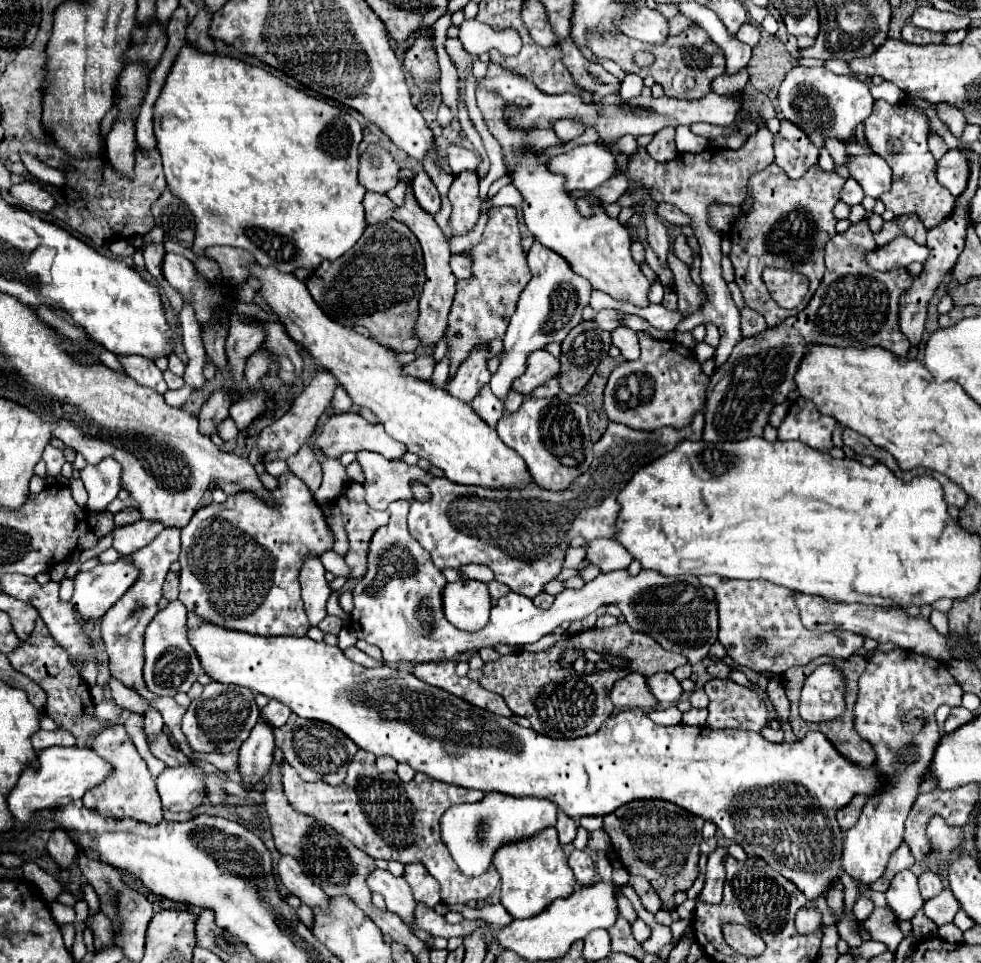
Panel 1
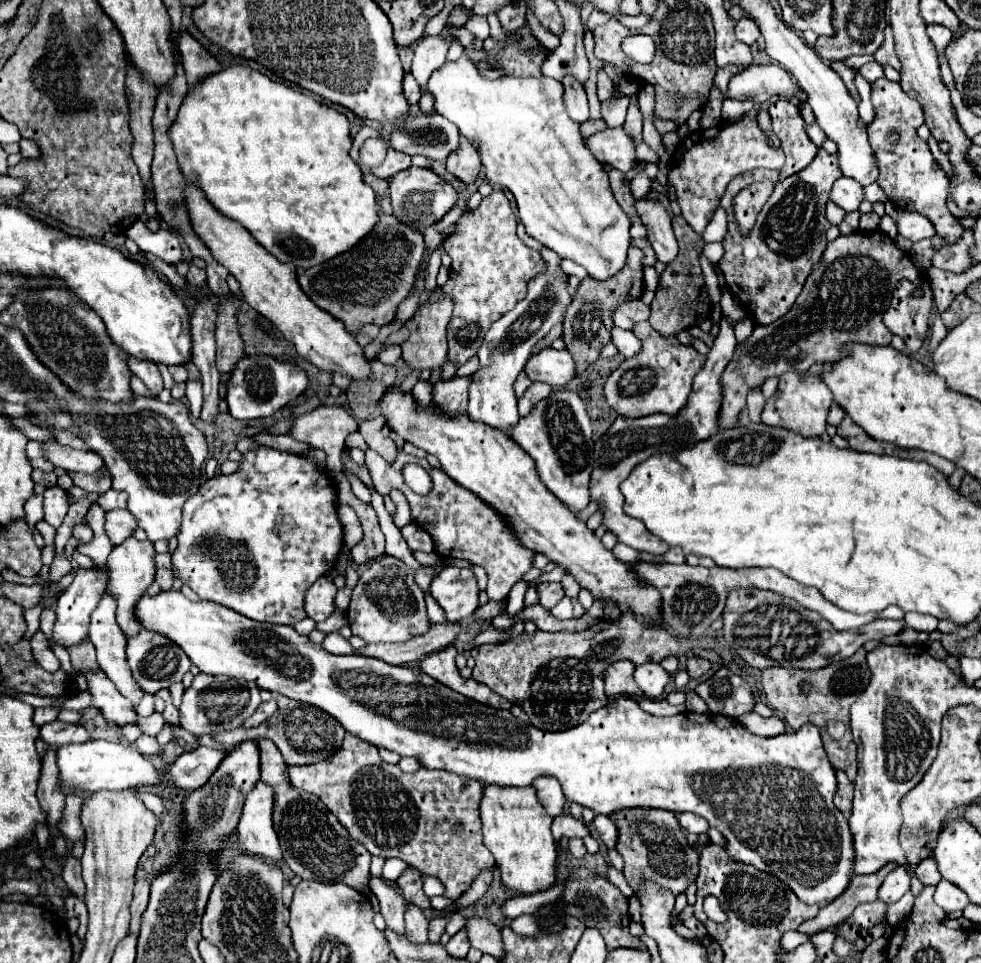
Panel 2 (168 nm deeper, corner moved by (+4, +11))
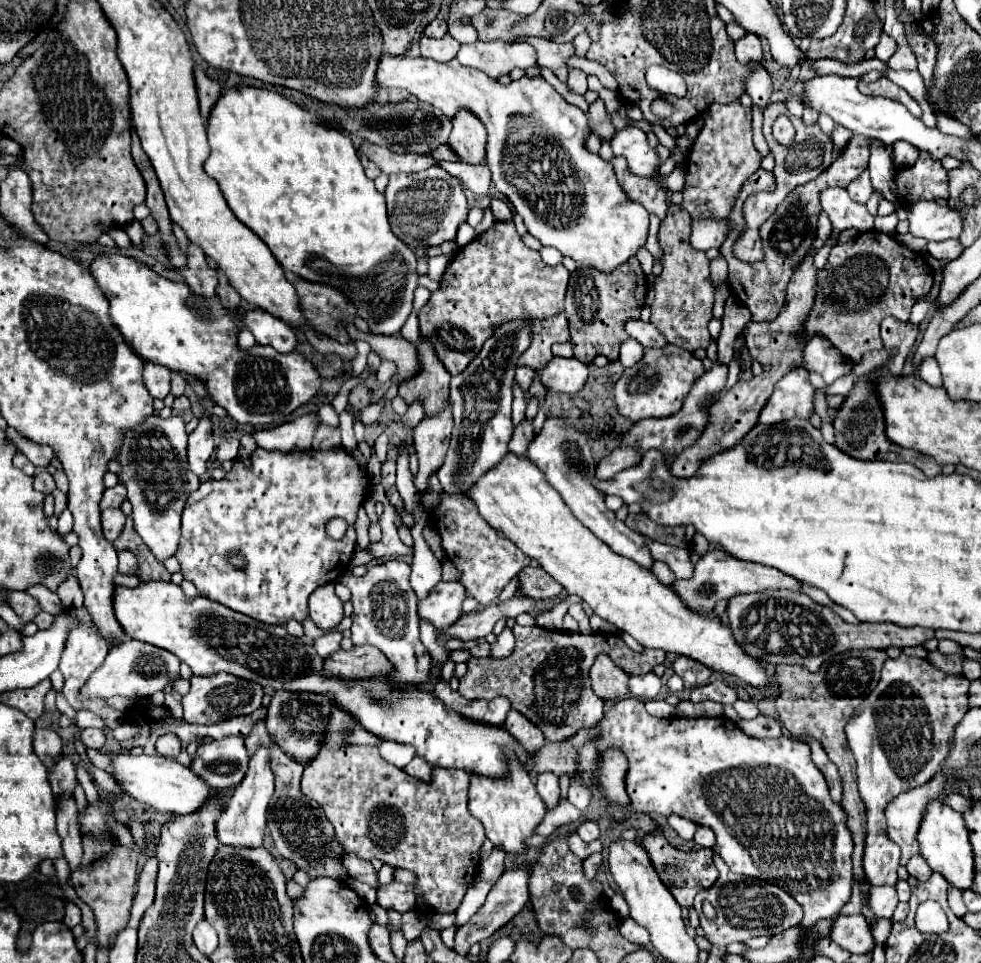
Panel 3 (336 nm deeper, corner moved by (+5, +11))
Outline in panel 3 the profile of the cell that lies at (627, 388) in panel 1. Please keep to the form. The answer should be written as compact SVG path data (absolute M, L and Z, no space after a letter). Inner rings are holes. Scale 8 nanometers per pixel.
M667 345L663 349L645 349L643 359L631 369L625 369L615 385L617 409L635 423L649 417L671 417L681 411L683 399L687 397L687 391L691 391L691 383L695 383L703 371L701 359L681 347Z

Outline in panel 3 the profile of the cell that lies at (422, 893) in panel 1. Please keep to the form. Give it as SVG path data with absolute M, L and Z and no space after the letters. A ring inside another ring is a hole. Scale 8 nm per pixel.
M389 883L377 889L377 905L381 905L383 909L391 909L391 911L399 911L399 913L407 913L415 907L415 895L413 895L413 887L411 885L403 885L403 883Z

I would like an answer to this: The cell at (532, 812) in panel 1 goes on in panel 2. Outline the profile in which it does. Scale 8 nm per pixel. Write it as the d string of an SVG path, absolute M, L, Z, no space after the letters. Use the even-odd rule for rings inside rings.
M538 777L532 783L532 787L536 789L536 797L544 805L548 815L556 817L556 815L562 813L562 809L564 809L564 795L562 795L562 787L560 787L560 783L556 783L556 779L552 779L552 777Z

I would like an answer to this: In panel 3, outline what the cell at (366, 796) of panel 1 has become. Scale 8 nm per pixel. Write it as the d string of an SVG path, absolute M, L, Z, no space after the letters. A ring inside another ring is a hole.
M339 747L337 751L321 749L301 779L301 793L315 799L331 825L335 827L335 839L347 853L353 853L365 861L381 859L383 863L415 873L415 895L435 913L453 913L461 905L469 883L473 883L479 867L479 849L485 841L483 825L467 809L469 773L461 769L435 767L431 781L411 779L403 769L387 763L377 747Z

